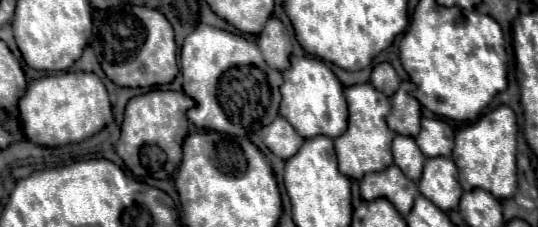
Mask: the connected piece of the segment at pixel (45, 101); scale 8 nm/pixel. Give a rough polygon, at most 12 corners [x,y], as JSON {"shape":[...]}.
{"shape":[[94,72],[34,80],[18,108],[40,146],[82,142],[112,120]]}

